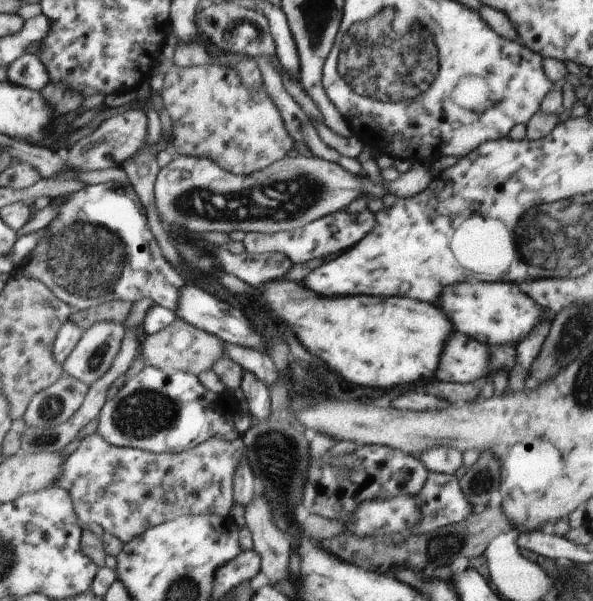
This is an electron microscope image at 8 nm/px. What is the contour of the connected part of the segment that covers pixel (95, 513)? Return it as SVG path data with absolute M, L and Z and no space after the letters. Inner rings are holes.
M94 433L85 436L79 441L78 448L66 458L63 465L63 473L57 478L56 486L66 489L71 493L73 499L74 511L76 512L79 524L82 529L86 528L89 523L97 523L105 532L115 535L121 539L123 543L129 542L134 537L142 535L148 528L157 526L158 524L173 520L174 518L187 515L200 514L216 514L226 517L232 507L234 501L233 494L233 477L234 470L237 470L239 459L246 453L245 445L241 436L238 436L234 441L223 440L220 438L207 439L204 443L198 444L190 449L185 449L181 452L172 452L168 454L155 454L138 448L120 447L108 443L100 434Z

